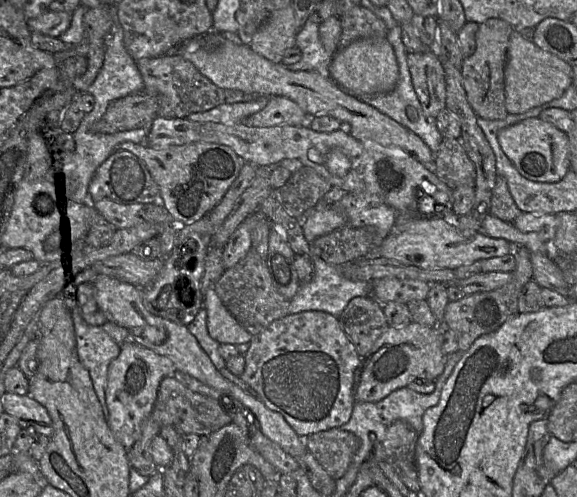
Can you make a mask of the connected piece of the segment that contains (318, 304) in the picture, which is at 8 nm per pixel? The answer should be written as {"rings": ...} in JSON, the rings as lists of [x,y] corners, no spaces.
{"rings":[[[315,253],[312,254],[312,261],[313,277],[308,283],[301,284],[297,294],[290,300],[289,315],[306,311],[322,311],[339,318],[350,300],[356,297],[372,296],[372,282],[352,281],[345,278],[339,270],[341,265],[328,264]]]}

